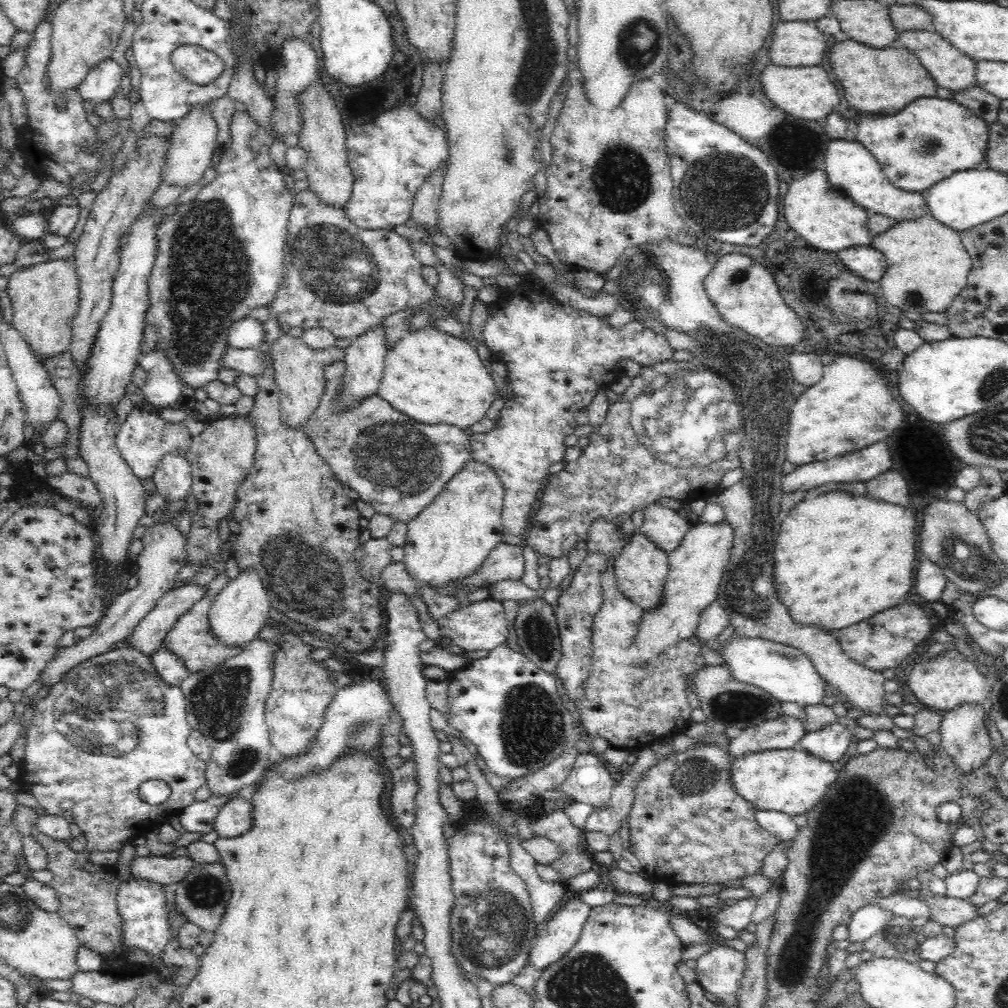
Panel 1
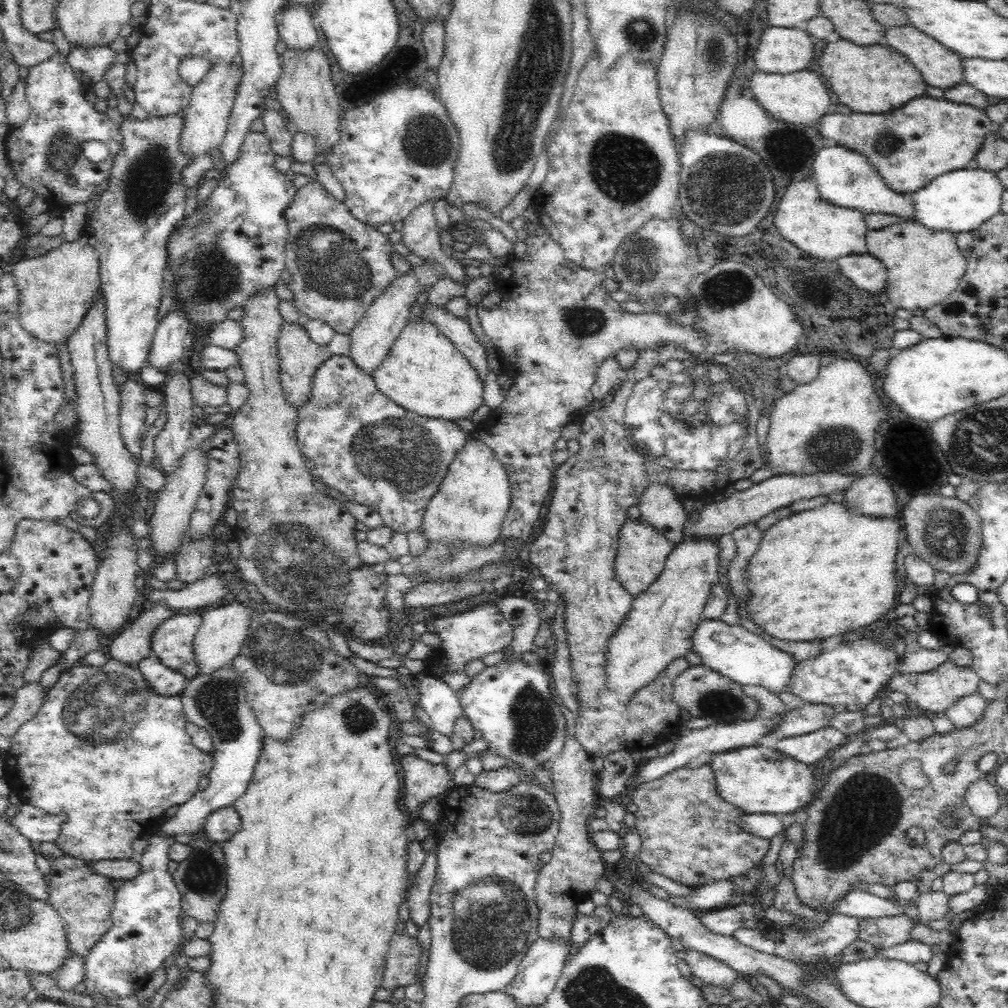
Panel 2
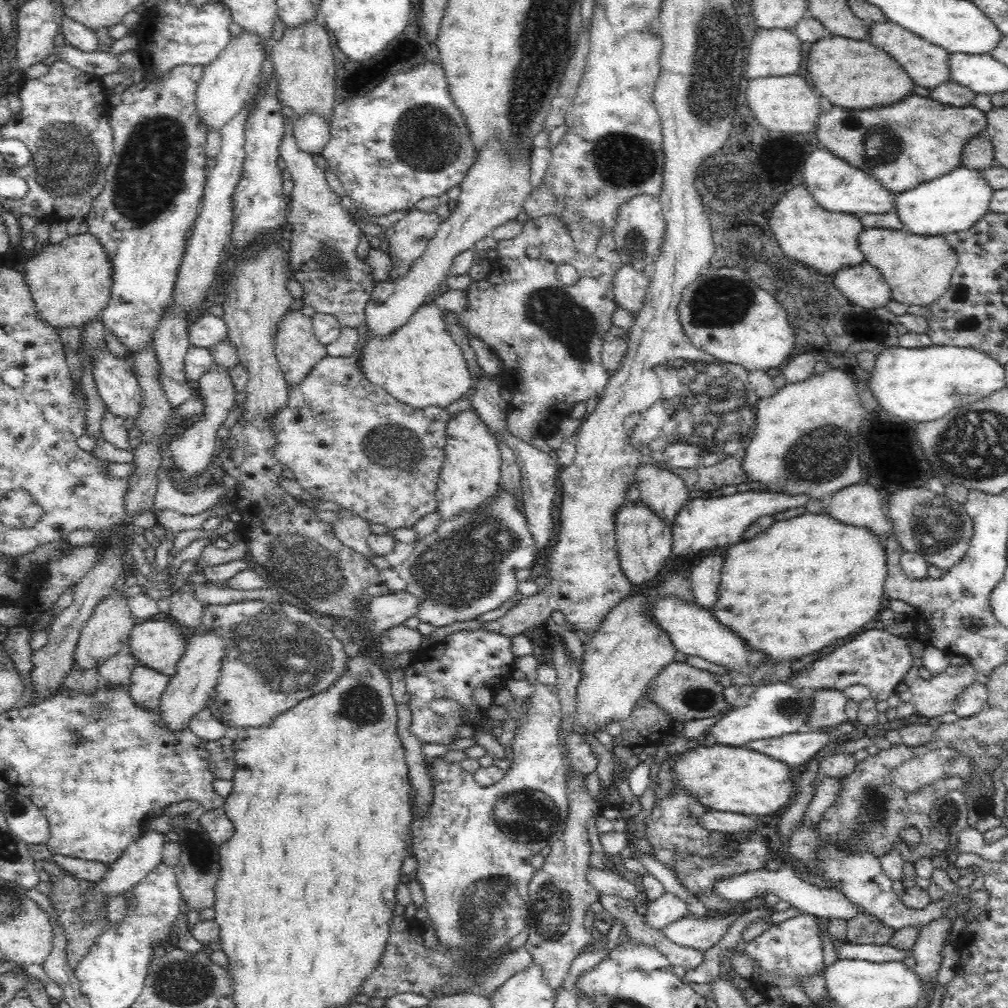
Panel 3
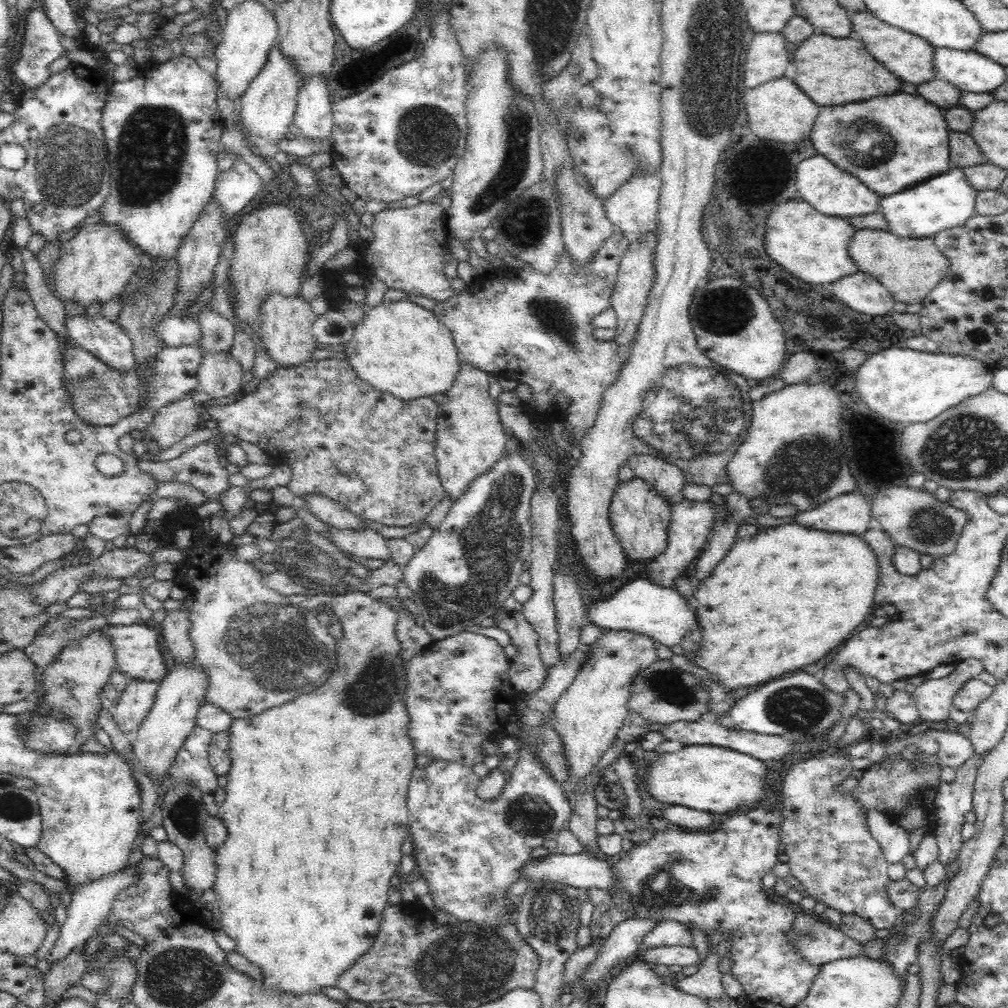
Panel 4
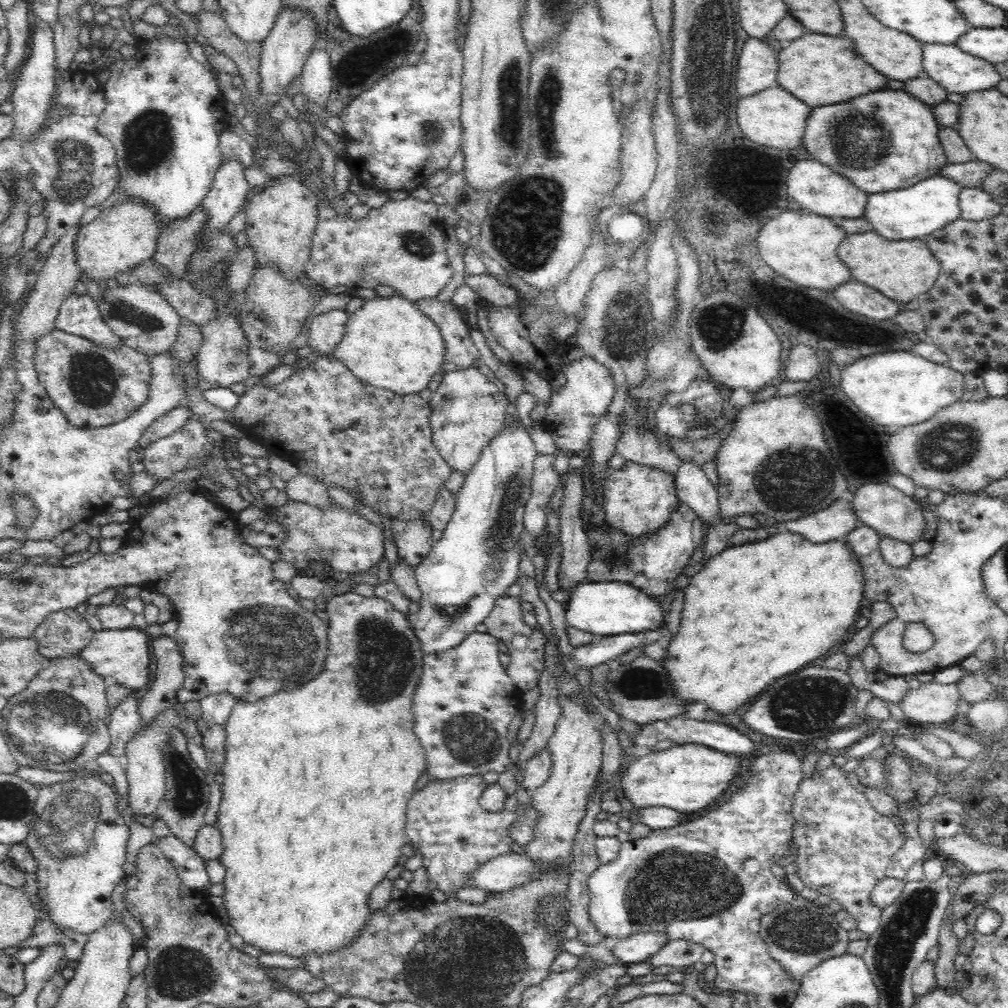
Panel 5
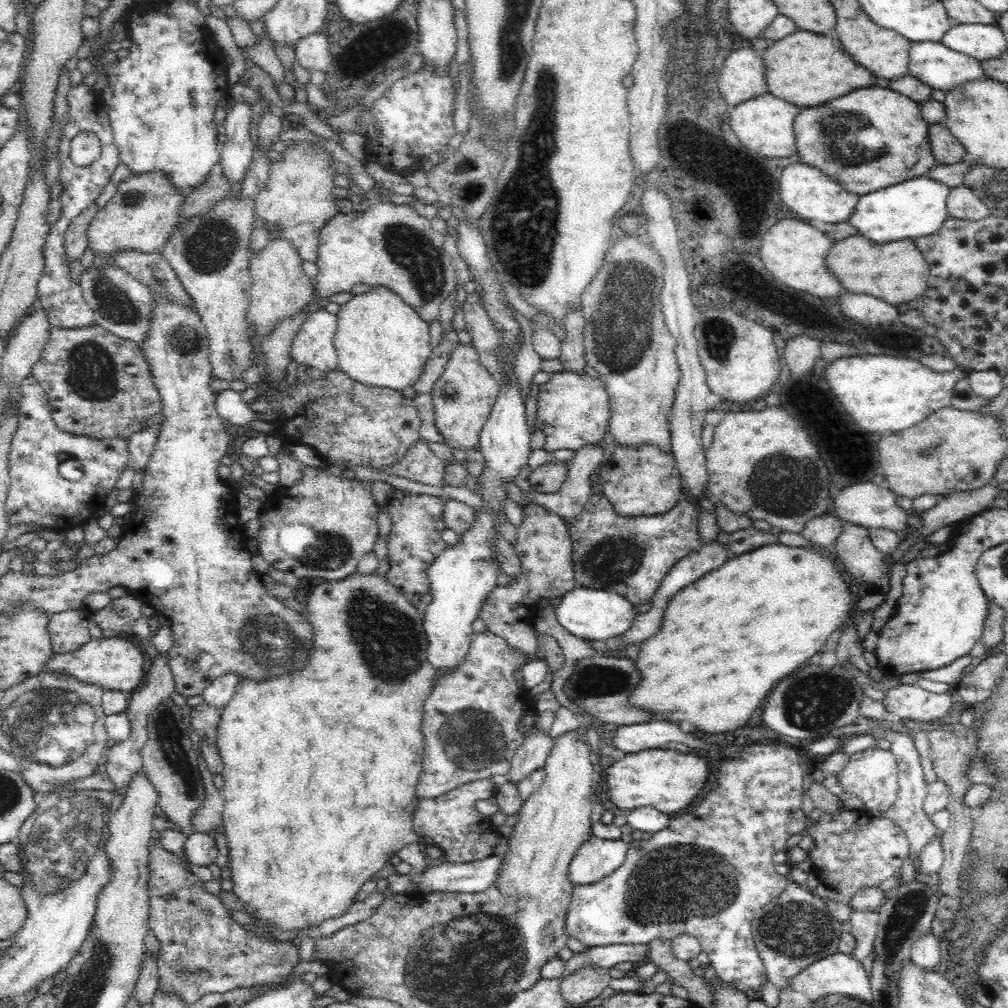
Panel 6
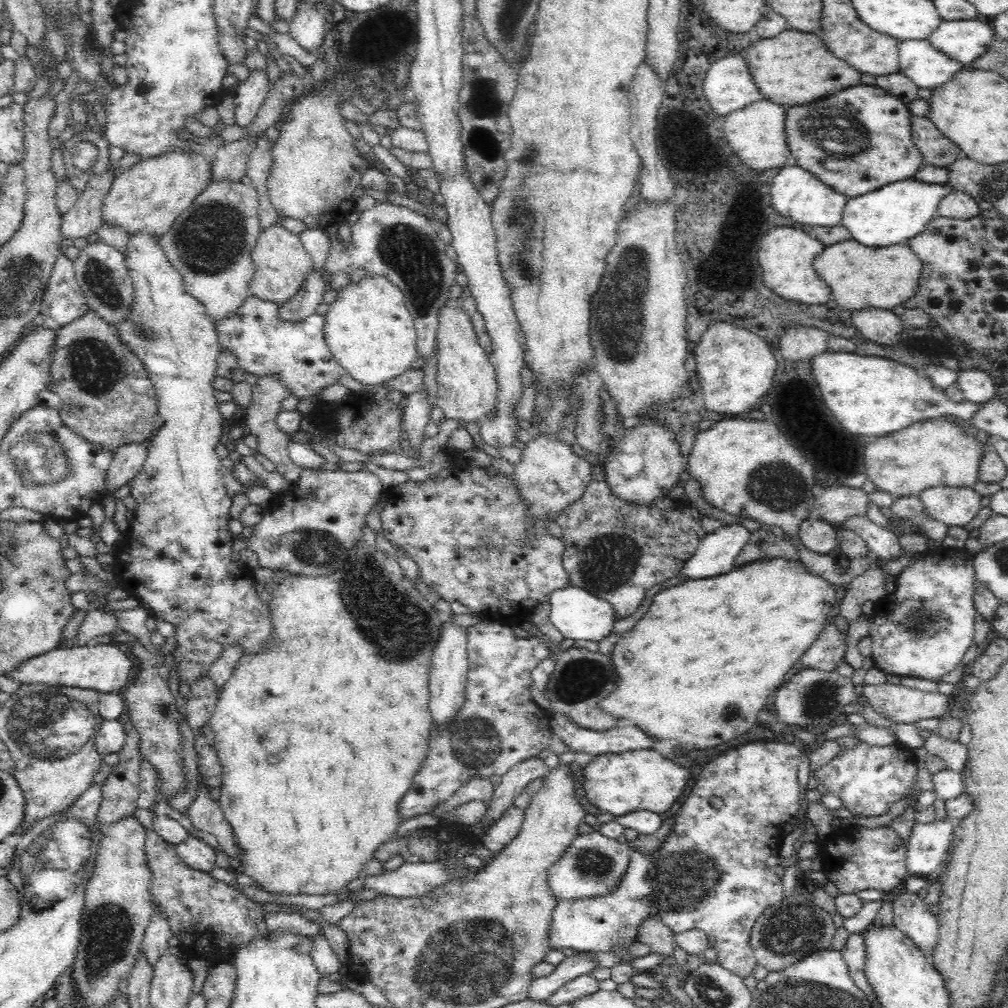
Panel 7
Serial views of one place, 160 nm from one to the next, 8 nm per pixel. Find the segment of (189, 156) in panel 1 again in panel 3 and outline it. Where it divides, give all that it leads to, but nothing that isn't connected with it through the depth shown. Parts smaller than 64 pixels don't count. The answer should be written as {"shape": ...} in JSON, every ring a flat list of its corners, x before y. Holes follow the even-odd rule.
{"shape":[[242,31,241,35,230,39,230,43,220,52,218,58,203,67,203,75,198,80,194,94,197,95,197,113,206,125,206,132,220,131,240,112,261,73,264,60,265,50,261,38,253,32]]}

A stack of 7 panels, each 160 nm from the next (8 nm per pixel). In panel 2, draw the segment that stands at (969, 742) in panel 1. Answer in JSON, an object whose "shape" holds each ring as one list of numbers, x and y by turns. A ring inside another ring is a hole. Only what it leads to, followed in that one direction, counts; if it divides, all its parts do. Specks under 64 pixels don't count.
{"shape":[[976,693,958,699,944,714,955,730,962,730,974,726,983,717,986,707,987,702,980,693]]}

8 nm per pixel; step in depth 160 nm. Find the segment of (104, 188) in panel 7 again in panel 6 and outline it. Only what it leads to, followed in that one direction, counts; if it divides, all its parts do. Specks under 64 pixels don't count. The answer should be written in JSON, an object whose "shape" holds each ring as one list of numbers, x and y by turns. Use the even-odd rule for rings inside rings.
{"shape":[[92,203,84,212,81,212,66,229,64,233,63,247,68,258,68,266,72,262,80,262,80,258,86,250,86,230,88,224,93,220,94,215,97,213,95,203]]}

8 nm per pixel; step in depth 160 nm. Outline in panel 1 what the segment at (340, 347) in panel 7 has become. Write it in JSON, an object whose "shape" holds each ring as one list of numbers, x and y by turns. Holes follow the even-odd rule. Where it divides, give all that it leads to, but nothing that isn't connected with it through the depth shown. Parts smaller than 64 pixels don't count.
{"shape":[[434,326,410,331,387,351,384,362,377,396,388,402,394,410,424,425,436,426,445,423,462,430,470,429,487,416,488,409,497,397,490,367,482,363,476,348,457,336,434,329]]}

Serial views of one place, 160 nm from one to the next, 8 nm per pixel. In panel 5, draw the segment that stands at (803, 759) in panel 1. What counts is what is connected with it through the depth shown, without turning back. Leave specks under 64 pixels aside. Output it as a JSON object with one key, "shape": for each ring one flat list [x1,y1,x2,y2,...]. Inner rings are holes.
{"shape":[[686,744,674,745,664,752,638,756,638,760,631,762,624,774,620,775,622,790,634,806,643,809,666,807,693,814,708,808,720,798,730,788,730,782,738,778,738,774,742,774,742,764,738,758,700,744]]}

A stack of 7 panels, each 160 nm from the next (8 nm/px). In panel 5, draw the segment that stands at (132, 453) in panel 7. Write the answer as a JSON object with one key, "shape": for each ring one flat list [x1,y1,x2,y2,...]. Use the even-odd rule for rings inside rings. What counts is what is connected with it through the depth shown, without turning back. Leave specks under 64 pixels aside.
{"shape":[[180,404,176,409,172,409,161,418,158,418,158,420,144,432,144,435,137,444,140,444,145,450,148,444,157,442,167,435,174,434,191,419,191,414,192,412,188,409,187,404]]}

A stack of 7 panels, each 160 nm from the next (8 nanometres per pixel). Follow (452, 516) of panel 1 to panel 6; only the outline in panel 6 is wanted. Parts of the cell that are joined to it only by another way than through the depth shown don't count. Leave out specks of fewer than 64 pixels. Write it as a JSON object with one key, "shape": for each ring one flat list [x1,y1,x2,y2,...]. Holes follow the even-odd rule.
{"shape":[[458,344,451,351,449,361,431,394,434,423,442,435,443,445,453,450,462,448,463,451,473,455,473,448,478,448,480,434,498,398,498,383,482,366,474,347]]}

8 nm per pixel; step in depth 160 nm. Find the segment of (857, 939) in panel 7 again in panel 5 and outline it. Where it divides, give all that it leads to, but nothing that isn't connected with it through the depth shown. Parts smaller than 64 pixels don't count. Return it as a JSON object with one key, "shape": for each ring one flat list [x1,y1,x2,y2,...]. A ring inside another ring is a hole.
{"shape":[[830,764,822,772,814,768,810,776,803,777,794,794,792,813,794,817,793,833,790,840,797,848,796,875,804,887,808,887,824,895,834,903,840,904,856,921,858,929,864,934,872,935,878,931,882,922,882,909,872,903,874,888,885,878,887,867,893,860,894,854,905,841,896,829,890,817,880,815,868,801,863,792,857,791,848,780,849,772,842,766]]}

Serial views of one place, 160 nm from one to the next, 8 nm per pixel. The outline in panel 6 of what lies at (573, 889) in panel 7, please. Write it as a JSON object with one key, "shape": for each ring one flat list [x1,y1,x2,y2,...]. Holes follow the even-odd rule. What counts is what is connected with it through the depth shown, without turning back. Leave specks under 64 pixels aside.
{"shape":[[591,835,570,863,568,881,577,885,594,885,617,870,624,862,629,844,621,839,604,840]]}

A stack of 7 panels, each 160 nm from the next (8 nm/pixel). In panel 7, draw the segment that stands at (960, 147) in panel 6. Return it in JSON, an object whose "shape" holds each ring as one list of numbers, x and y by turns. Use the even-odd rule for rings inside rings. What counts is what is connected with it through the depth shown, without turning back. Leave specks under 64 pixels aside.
{"shape":[[911,116,911,133,914,144,923,154,924,162,947,167,960,156,959,146,946,138,940,129,926,117]]}

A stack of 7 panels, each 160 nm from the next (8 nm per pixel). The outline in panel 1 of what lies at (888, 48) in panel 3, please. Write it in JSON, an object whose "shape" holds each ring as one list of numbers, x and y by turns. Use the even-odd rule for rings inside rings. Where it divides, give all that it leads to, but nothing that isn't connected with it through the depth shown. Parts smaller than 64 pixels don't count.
{"shape":[[902,31,896,39,899,46,910,48,920,62,924,64,924,68,930,72,930,76,934,78,934,82,946,90,952,90,957,93,966,90,967,87,978,87,978,81,975,78,975,61,973,58,966,56,962,51,950,45,940,34,930,31]]}

